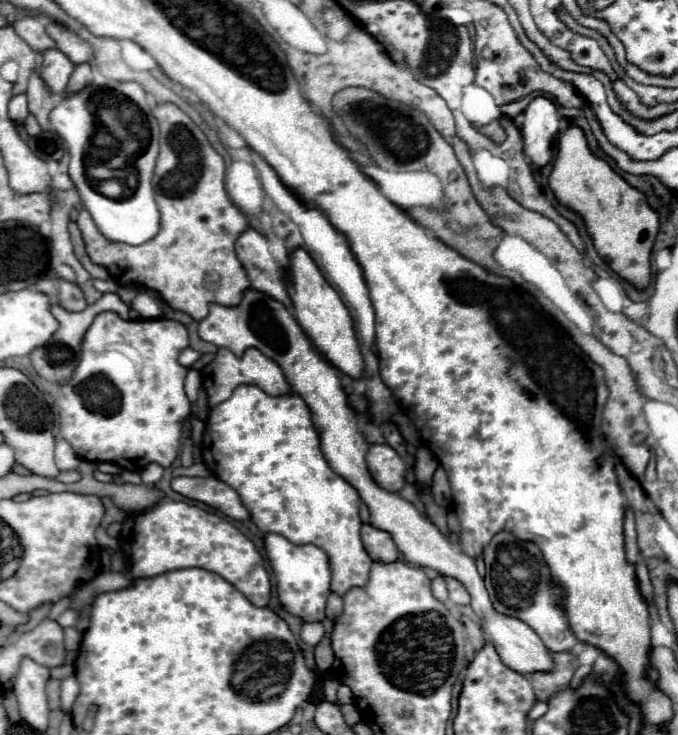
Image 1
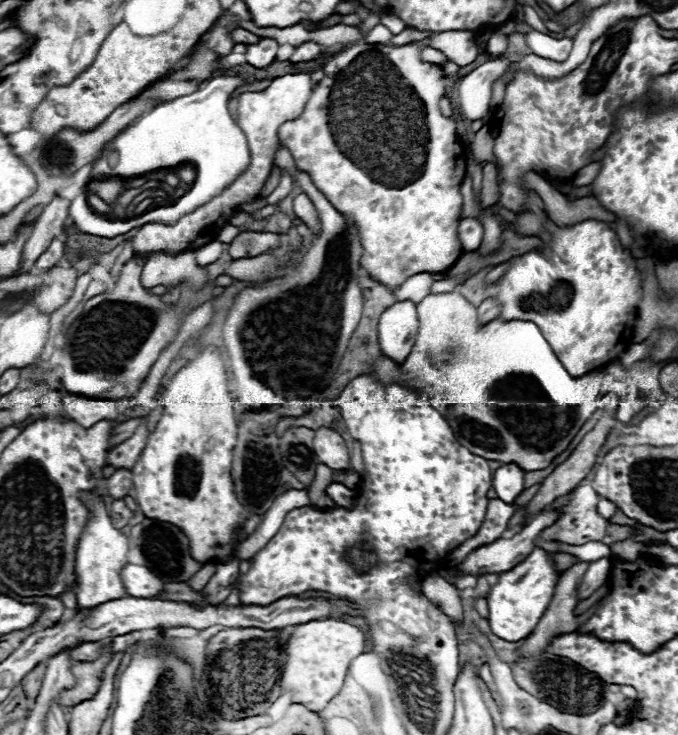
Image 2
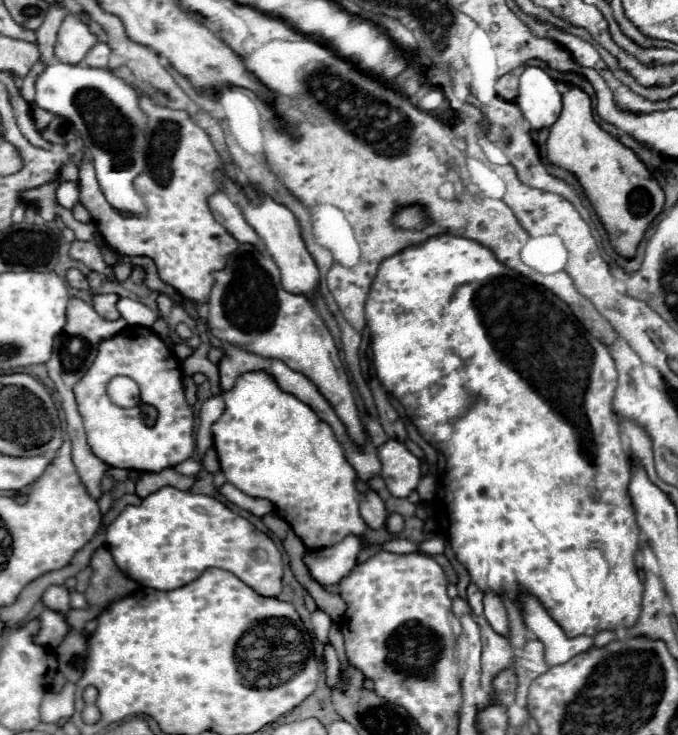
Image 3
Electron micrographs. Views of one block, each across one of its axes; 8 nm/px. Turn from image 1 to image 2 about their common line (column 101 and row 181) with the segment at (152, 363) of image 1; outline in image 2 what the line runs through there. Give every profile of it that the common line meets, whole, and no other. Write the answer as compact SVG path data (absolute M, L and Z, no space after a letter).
M350 44L324 64L324 78L312 90L302 116L284 122L278 130L278 138L290 150L296 166L308 172L316 188L360 228L364 244L364 260L360 264L376 282L390 290L402 286L414 274L444 272L462 254L456 230L462 208L460 184L466 176L466 154L456 142L456 122L440 112L438 102L444 92L440 66L422 62L416 46Z

